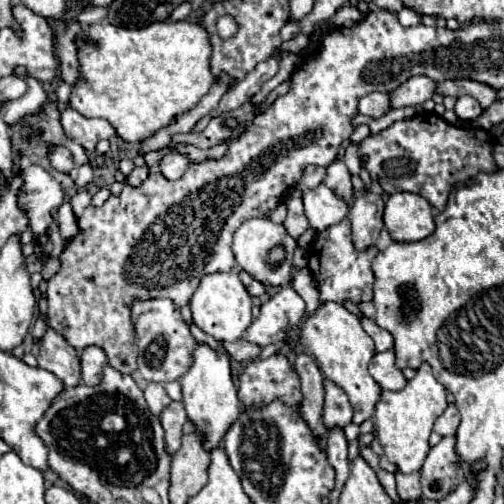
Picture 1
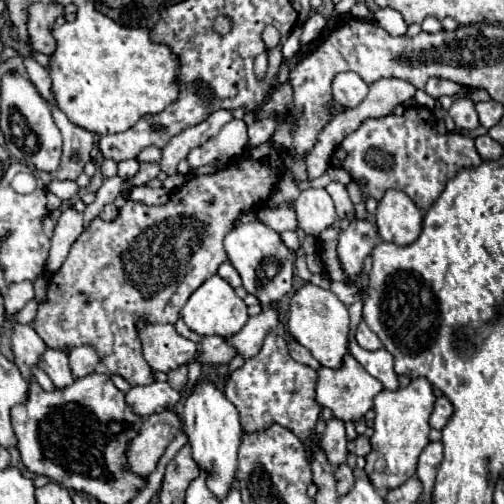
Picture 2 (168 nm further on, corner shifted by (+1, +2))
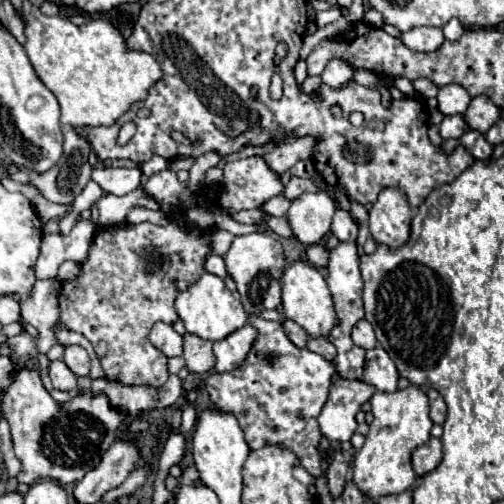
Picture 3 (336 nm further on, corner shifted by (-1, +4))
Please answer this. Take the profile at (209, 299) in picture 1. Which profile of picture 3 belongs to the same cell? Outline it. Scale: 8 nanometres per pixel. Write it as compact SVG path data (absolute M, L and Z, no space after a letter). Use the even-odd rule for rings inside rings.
M210 272L202 274L202 278L196 284L192 284L188 290L180 292L180 296L174 302L174 308L176 308L178 316L184 320L186 330L190 334L196 334L200 338L214 340L214 342L226 338L232 332L236 332L248 320L248 314L244 312L242 302L232 296L232 292L226 288L222 278L218 278Z

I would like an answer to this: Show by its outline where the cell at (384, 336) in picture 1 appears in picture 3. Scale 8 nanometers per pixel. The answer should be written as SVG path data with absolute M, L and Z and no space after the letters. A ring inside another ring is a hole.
M360 320L354 330L352 330L352 340L356 346L364 348L364 350L370 350L376 346L376 336L374 336L374 330L372 330L372 324L368 320Z

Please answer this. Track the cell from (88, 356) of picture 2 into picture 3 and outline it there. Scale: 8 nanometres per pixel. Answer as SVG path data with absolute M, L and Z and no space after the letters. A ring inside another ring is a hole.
M68 346L64 350L64 362L76 376L88 376L88 372L90 372L88 352L80 346Z

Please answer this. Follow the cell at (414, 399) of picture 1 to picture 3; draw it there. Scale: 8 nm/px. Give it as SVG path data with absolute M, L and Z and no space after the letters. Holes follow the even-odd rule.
M408 386L392 394L376 392L370 398L370 404L374 420L362 450L356 454L352 482L364 496L376 500L386 494L404 492L414 484L416 474L412 470L412 452L430 440L432 420L428 416L428 396L418 386Z

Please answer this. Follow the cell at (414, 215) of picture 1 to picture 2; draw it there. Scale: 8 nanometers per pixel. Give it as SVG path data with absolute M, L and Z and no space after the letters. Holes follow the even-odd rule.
M386 190L384 198L378 202L376 228L378 228L378 236L384 242L392 240L396 246L408 246L422 232L422 212L416 208L416 204L402 190Z

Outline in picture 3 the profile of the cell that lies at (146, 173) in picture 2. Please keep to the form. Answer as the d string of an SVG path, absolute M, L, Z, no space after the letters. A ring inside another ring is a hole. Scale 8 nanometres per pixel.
M94 168L92 180L106 192L114 196L124 196L140 188L142 172L138 168Z

